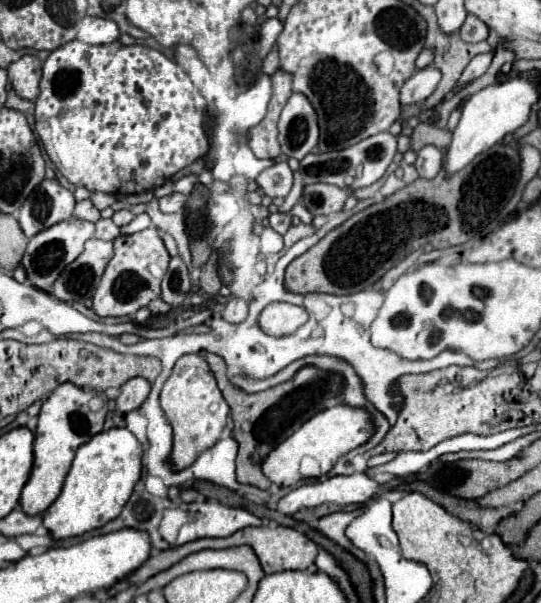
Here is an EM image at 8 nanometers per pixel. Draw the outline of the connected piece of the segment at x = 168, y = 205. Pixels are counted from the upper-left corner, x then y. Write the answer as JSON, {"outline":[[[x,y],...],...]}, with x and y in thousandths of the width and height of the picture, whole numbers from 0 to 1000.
{"outline":[[[320,318],[320,322],[312,322],[312,325],[294,328],[294,348],[298,348],[298,352],[331,352],[331,348],[338,348],[342,332],[346,332],[346,325]]]}

